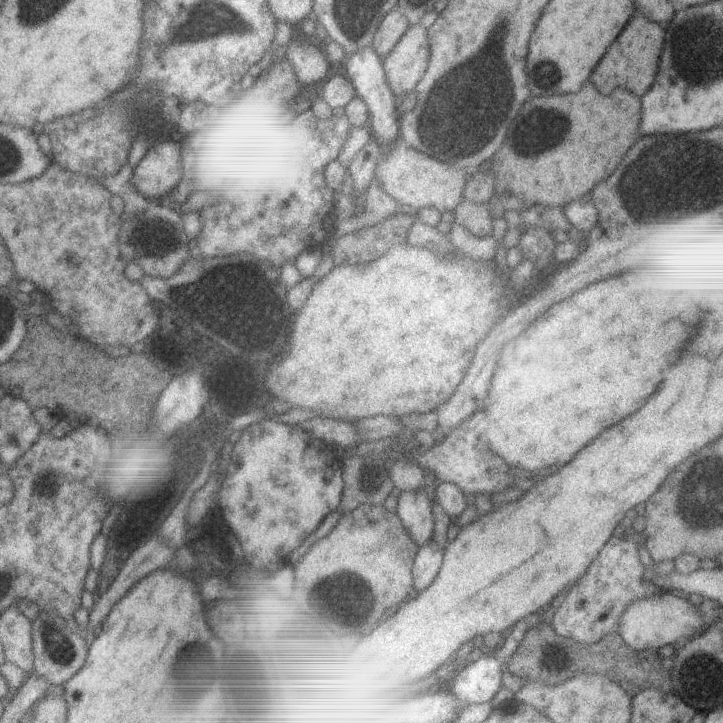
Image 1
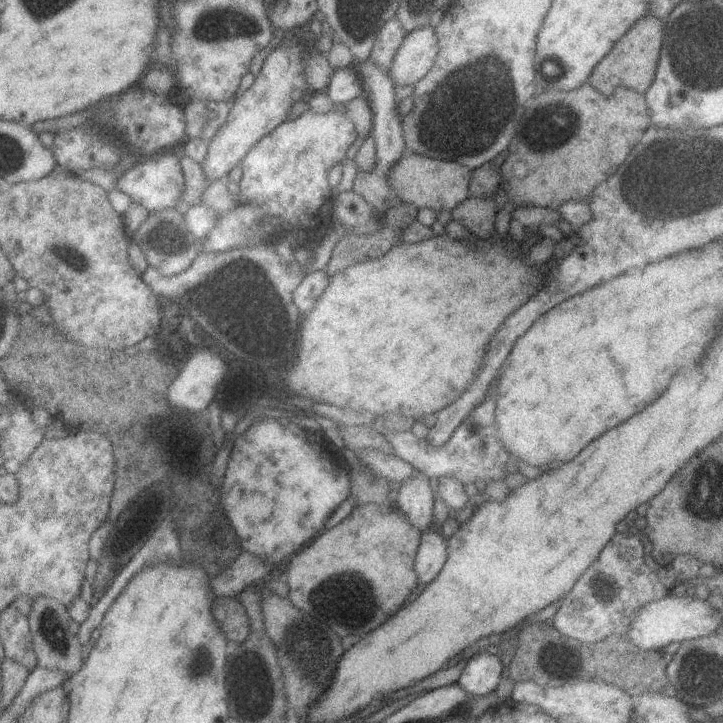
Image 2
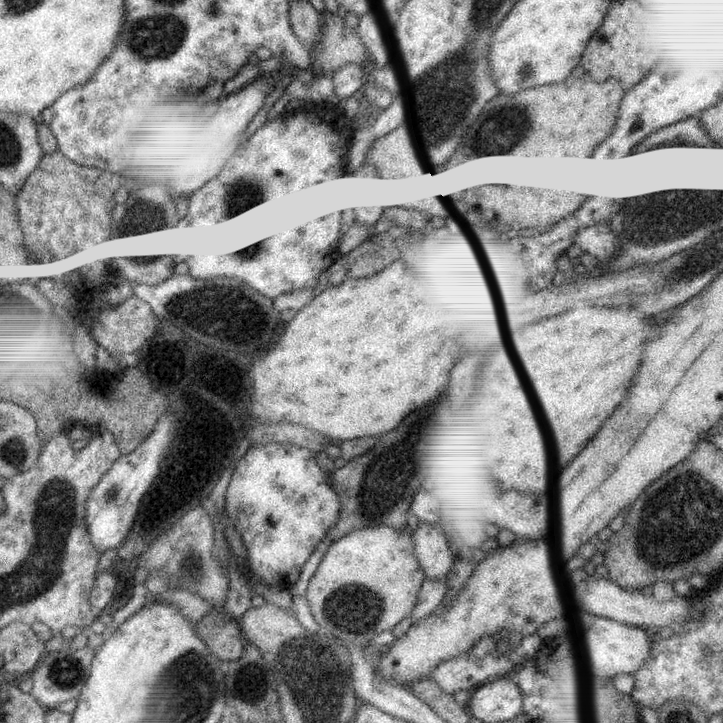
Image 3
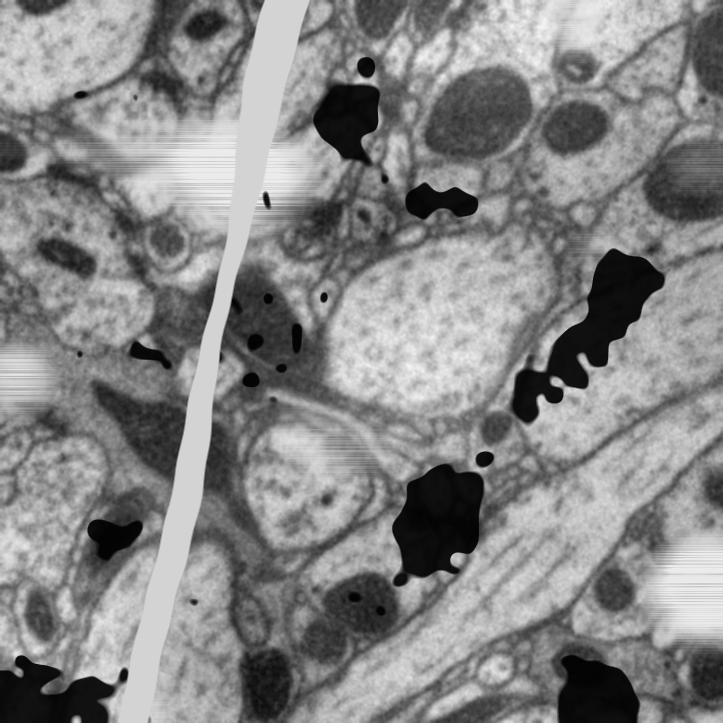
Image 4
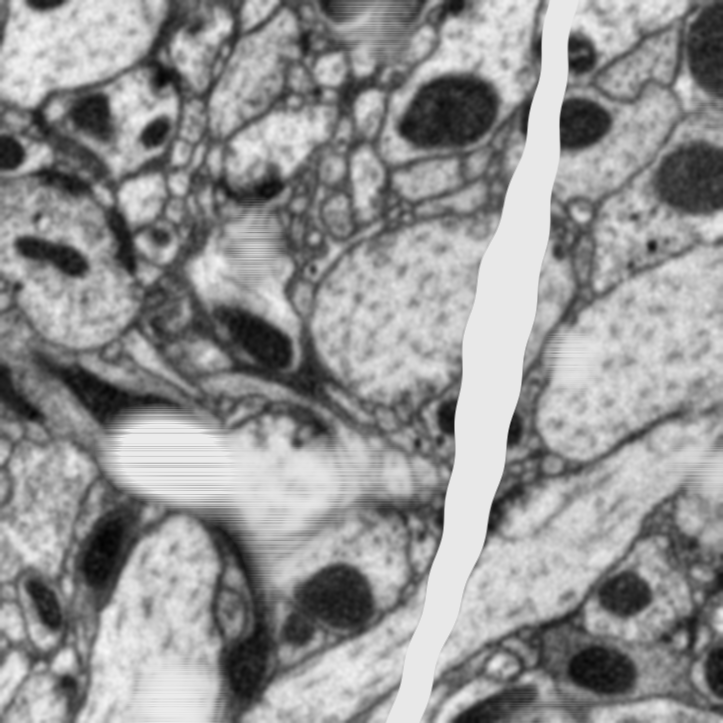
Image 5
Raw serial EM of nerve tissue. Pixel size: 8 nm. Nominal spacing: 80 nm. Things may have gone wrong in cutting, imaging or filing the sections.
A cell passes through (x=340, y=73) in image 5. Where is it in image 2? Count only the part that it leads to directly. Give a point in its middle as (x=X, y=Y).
(x=345, y=84)

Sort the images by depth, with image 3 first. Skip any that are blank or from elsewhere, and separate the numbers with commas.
3, 1, 2, 4, 5

